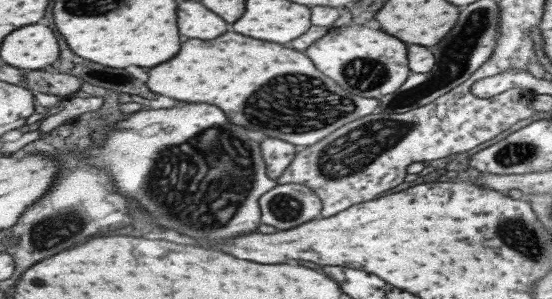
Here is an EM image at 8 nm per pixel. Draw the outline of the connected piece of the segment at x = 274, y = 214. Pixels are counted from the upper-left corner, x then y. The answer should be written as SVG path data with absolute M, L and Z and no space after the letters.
M282 184L262 196L262 221L278 229L292 229L318 218L324 202L310 186Z

